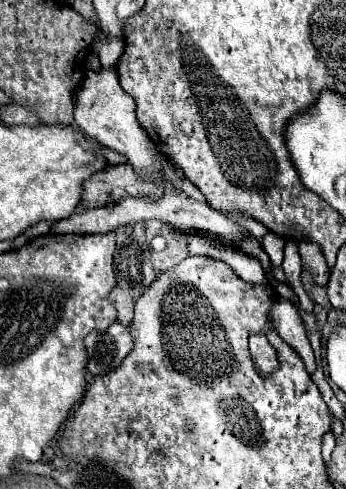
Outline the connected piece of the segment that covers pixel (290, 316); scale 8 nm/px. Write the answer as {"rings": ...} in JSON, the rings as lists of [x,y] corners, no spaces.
{"rings":[[[277,300],[273,302],[270,309],[271,322],[277,334],[285,344],[289,344],[305,362],[305,368],[309,374],[315,372],[315,358],[313,358],[313,348],[307,340],[303,322],[299,318],[299,310],[291,300]]]}

